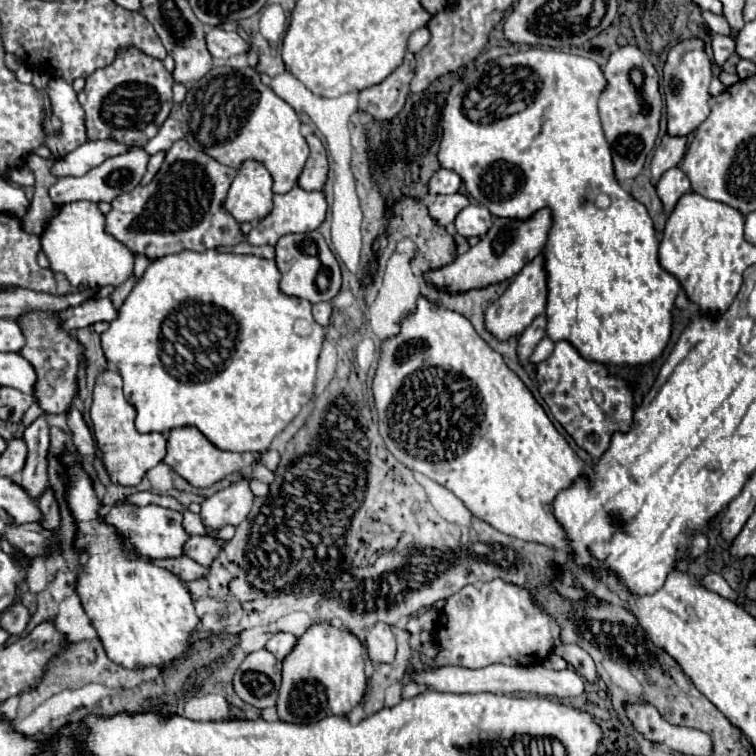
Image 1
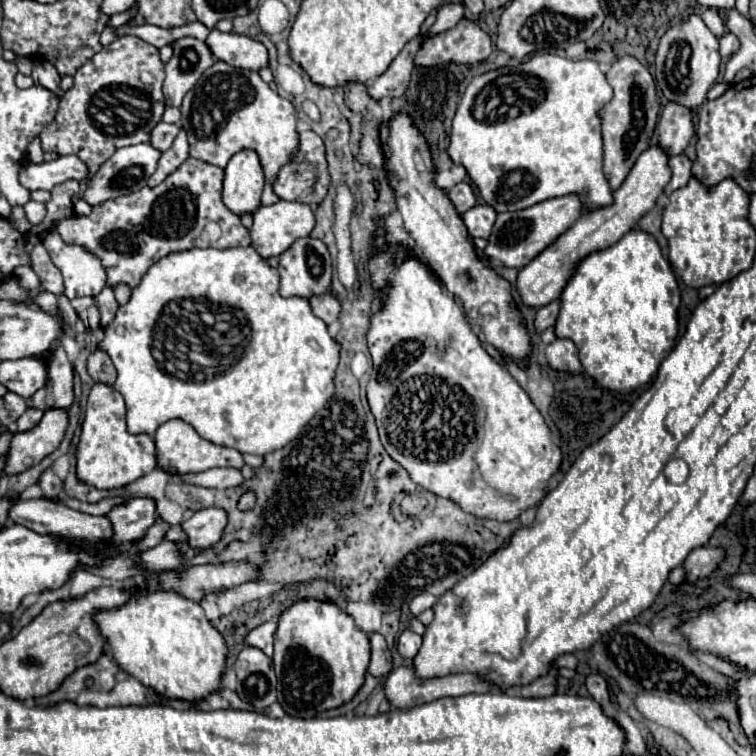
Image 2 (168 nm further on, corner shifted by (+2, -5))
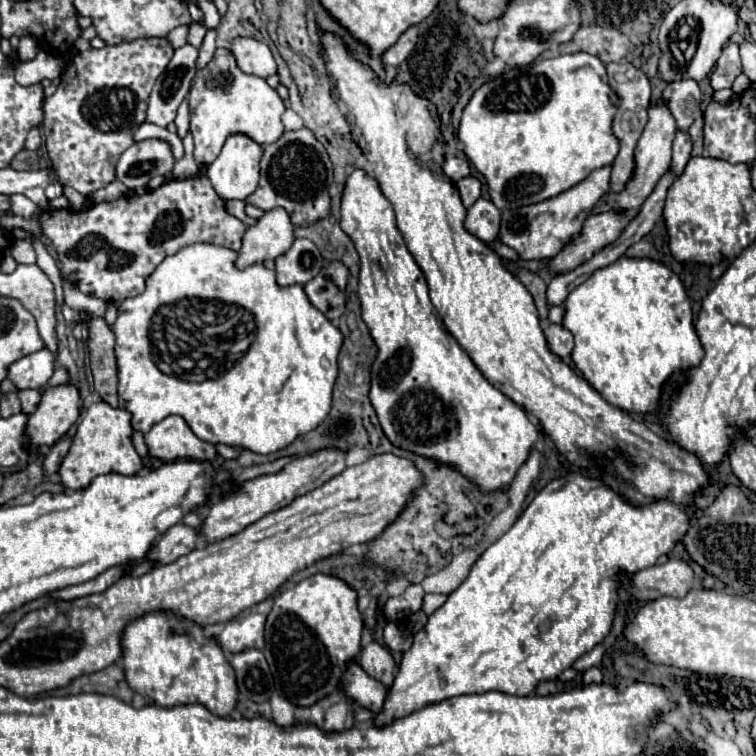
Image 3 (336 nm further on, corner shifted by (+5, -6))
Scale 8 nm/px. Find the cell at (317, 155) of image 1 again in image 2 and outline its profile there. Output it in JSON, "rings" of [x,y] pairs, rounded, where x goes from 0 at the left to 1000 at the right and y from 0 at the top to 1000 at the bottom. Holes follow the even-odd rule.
{"rings":[[[413,172],[407,175],[397,175],[397,190],[392,204],[386,206],[386,212],[373,220],[373,225],[368,228],[365,238],[362,238],[362,257],[370,265],[381,265],[381,267],[399,267],[407,272],[418,272],[429,265],[431,254],[437,246],[437,230],[434,230],[434,217],[431,217],[431,204],[429,204],[429,188],[421,177],[415,177]]]}

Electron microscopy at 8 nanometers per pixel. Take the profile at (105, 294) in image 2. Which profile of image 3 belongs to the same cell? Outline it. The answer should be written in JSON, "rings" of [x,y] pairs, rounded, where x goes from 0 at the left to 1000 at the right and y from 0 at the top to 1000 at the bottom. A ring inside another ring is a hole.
{"rings":[[[136,419],[118,425],[118,491],[123,501],[123,517],[149,538],[155,536],[155,485],[149,467],[152,446]]]}

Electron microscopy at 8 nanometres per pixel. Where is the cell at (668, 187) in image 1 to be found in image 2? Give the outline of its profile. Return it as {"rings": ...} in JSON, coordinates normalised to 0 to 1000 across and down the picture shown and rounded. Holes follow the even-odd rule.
{"rings":[[[894,204],[894,206],[886,206],[886,222],[889,222],[889,235],[886,241],[881,243],[881,257],[889,257],[892,251],[902,249],[910,243],[910,238],[915,235],[915,214],[910,212],[907,204]]]}

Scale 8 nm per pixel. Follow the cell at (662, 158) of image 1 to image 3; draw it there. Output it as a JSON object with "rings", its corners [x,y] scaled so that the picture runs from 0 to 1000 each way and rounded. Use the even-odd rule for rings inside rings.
{"rings":[[[898,107],[885,110],[877,120],[877,134],[882,136],[888,152],[896,160],[896,171],[911,171],[917,163],[917,152],[922,149],[922,142],[927,136],[925,112],[914,107]]]}

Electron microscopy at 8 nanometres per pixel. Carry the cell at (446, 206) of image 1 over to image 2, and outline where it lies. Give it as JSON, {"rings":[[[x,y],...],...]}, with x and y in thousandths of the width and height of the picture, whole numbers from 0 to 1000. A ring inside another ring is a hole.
{"rings":[[[608,241],[606,246],[595,249],[595,251],[593,251],[593,259],[595,259],[598,270],[603,272],[603,278],[606,278],[608,283],[614,283],[614,280],[622,278],[624,272],[630,272],[627,249],[624,249],[619,241]]]}

